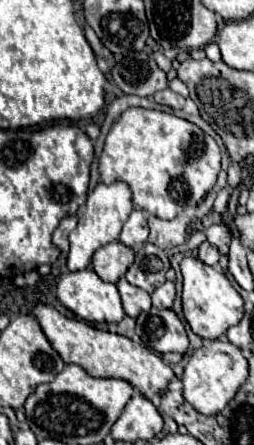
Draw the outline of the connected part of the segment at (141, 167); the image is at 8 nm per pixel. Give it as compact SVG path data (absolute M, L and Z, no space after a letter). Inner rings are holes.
M145 108L125 110L115 120L99 158L99 172L105 184L115 180L127 182L135 206L165 220L175 218L187 208L195 208L213 190L219 170L221 150L209 134L185 118ZM175 184L177 200L171 194Z

